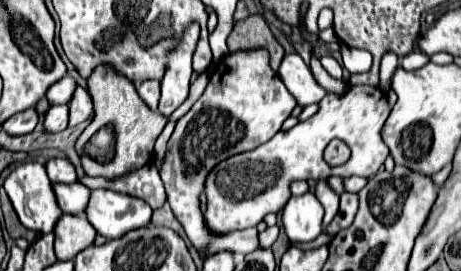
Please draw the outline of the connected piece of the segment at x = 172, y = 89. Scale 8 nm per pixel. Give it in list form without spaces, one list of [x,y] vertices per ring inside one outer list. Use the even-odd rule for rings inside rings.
[[[192,23],[184,33],[182,43],[168,55],[168,71],[162,77],[162,97],[158,111],[170,117],[188,97],[190,77],[192,77],[192,53],[198,41],[200,29]]]

